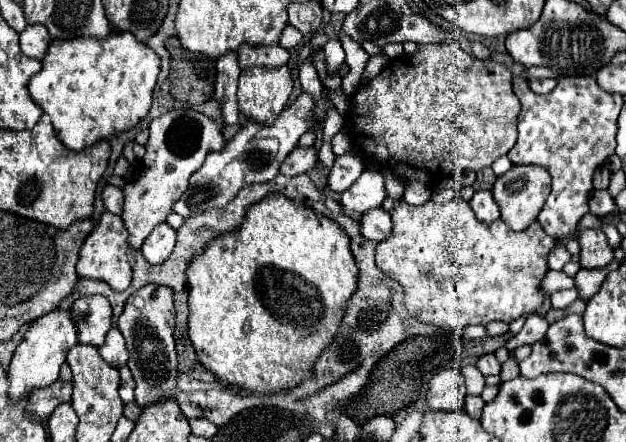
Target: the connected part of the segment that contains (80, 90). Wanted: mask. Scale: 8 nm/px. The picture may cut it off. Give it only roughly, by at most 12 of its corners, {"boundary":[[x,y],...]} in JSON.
{"boundary":[[124,31],[54,39],[30,77],[82,151],[148,115],[158,55]]}

